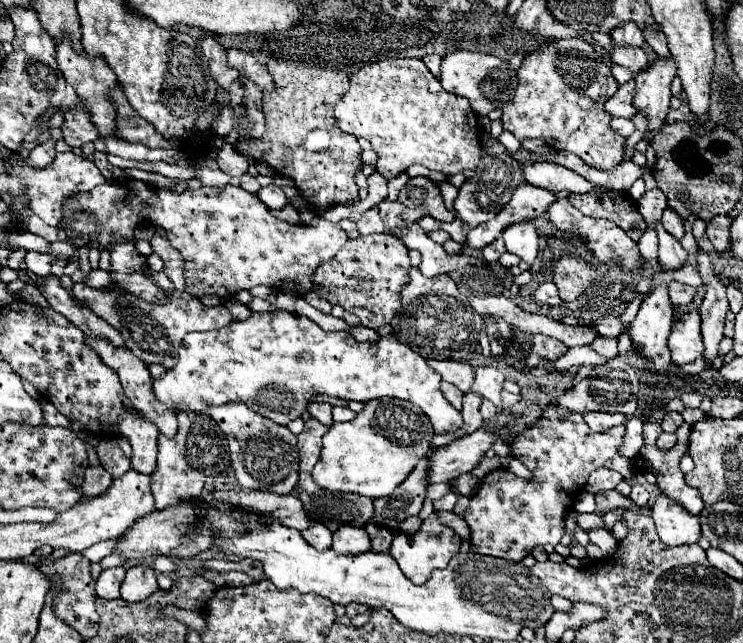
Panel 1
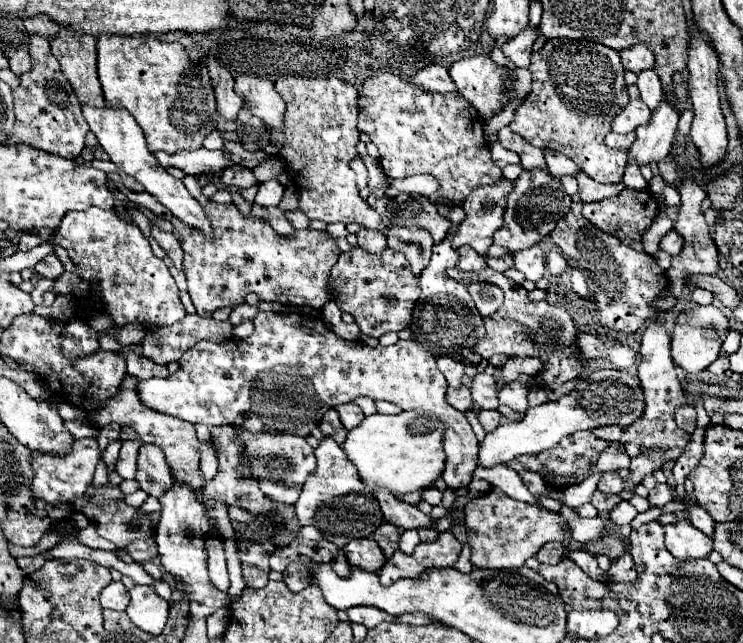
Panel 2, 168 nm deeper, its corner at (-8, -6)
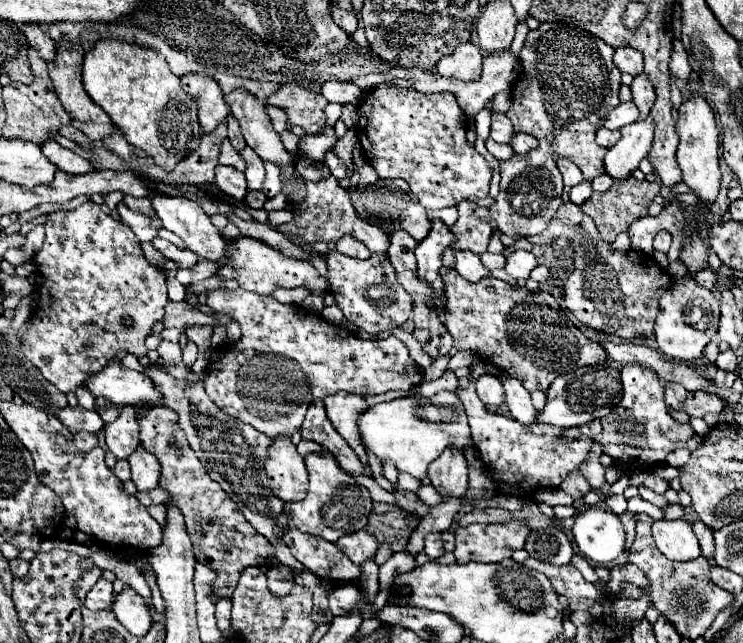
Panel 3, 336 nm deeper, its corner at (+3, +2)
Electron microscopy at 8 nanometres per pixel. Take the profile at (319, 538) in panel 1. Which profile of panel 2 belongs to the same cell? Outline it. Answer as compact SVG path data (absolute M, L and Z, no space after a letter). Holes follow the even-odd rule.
M303 526L301 532L297 534L297 538L287 546L287 548L279 548L271 554L271 570L277 572L285 572L285 568L291 562L329 562L335 572L339 576L349 576L349 562L345 558L345 552L341 548L337 548L333 542L329 542L319 530L315 530L313 526Z

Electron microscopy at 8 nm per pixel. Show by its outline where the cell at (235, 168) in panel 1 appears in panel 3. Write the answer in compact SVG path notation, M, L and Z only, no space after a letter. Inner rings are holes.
M218 166L216 168L216 186L224 196L230 196L232 200L244 200L248 192L248 184L242 172L230 166Z

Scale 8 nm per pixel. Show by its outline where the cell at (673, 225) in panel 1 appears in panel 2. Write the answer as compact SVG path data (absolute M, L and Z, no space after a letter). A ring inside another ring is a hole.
M669 230L663 238L661 238L661 244L659 244L665 252L669 252L671 256L675 256L681 248L683 248L683 238L677 234L677 232L673 232L673 230Z

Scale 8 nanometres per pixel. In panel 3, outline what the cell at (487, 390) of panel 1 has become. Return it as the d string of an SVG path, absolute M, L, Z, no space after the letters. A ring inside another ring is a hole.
M504 376L502 386L506 390L506 406L508 406L510 414L512 414L512 418L518 420L520 424L536 422L536 412L538 410L532 406L530 392L520 384L520 380Z

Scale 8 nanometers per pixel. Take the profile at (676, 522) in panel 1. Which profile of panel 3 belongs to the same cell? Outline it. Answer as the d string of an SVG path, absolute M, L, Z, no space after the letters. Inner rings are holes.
M662 520L652 524L652 536L658 550L676 562L688 562L700 556L700 544L686 520Z

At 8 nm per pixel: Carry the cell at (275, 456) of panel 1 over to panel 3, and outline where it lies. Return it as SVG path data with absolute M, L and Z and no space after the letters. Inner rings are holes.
M276 438L268 450L268 460L264 464L270 490L282 502L302 500L308 492L308 472L304 458L296 452L290 438Z

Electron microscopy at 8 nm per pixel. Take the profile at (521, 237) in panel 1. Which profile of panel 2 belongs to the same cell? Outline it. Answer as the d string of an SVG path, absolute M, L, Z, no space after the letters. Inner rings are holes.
M539 244L519 250L513 256L515 256L515 268L523 272L527 280L537 282L545 274L545 254Z

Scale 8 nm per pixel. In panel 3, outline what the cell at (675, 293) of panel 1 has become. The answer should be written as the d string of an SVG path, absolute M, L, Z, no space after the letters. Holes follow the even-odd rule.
M710 268L700 270L694 278L698 280L698 284L700 284L700 286L706 286L706 288L710 288L710 290L718 284L718 274L716 274L714 270L710 270Z

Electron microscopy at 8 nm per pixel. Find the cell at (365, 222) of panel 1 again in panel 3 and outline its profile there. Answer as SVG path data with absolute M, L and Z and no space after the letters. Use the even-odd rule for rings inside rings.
M352 236L340 238L336 242L336 250L340 254L344 254L344 256L356 256L356 258L368 258L368 256L372 256L372 252L364 244L360 244L358 240L354 240Z

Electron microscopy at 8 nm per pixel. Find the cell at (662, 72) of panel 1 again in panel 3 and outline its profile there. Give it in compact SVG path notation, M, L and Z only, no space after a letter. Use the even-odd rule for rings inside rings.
M648 116L642 122L620 128L620 132L620 140L608 148L604 158L604 170L616 182L626 180L626 176L638 168L640 160L648 156L654 138L654 120Z

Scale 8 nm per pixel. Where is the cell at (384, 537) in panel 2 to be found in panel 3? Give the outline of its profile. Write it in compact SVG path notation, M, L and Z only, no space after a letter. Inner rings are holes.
M374 504L368 518L368 532L380 542L388 544L392 552L406 546L410 532L416 528L416 514L398 508L396 504Z

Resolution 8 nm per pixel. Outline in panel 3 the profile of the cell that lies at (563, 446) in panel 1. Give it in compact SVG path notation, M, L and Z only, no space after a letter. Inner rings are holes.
M516 520L508 524L470 524L456 528L456 562L500 562L510 558L514 550L524 548L528 534L530 528Z

